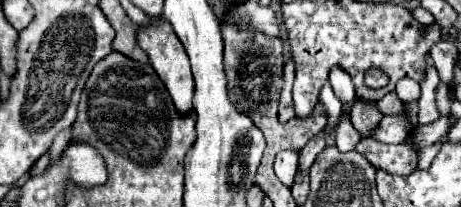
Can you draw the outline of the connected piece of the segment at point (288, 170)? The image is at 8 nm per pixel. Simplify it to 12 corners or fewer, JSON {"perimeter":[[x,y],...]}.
{"perimeter":[[295,150],[275,156],[275,174],[287,188],[297,172]]}

